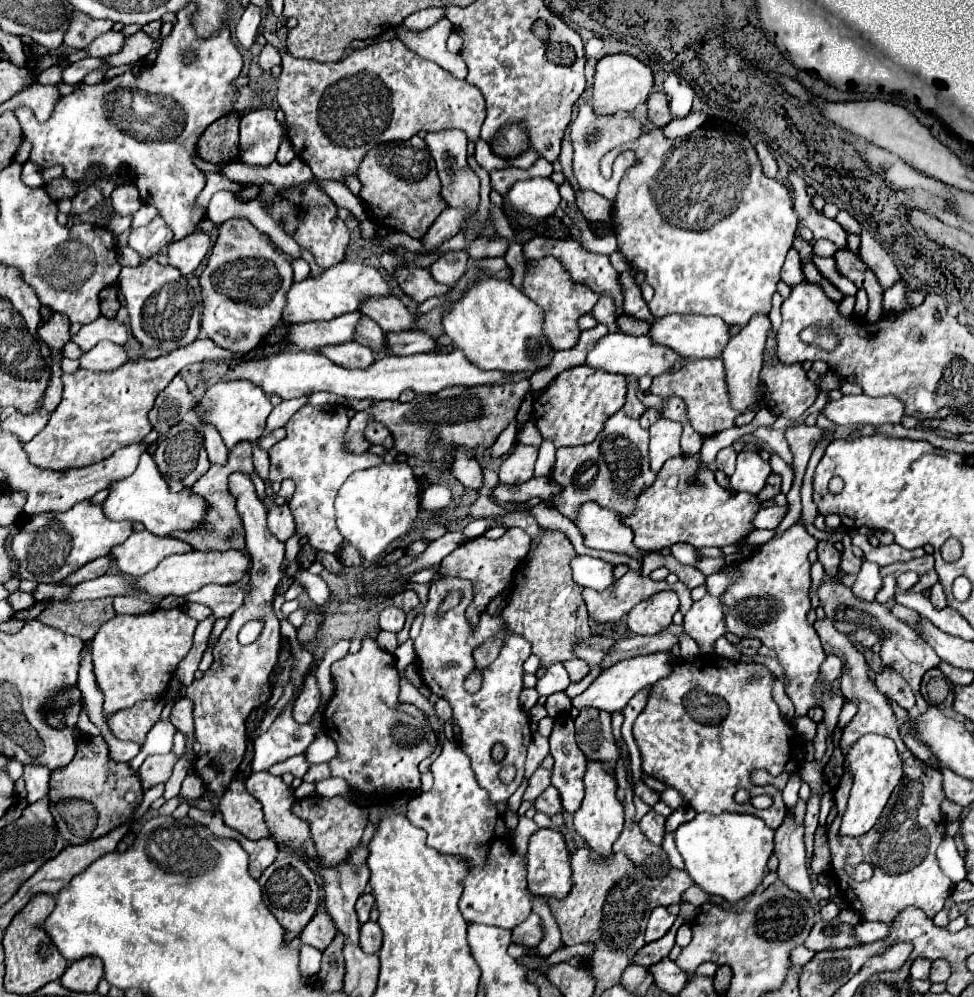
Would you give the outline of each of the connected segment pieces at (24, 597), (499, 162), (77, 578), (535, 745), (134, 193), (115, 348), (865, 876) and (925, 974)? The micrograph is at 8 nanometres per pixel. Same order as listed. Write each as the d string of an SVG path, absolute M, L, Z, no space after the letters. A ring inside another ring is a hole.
M13 592L13 594L7 596L7 602L15 610L27 610L27 608L35 606L35 598L31 594L27 594L27 592Z
M481 139L475 144L475 159L489 173L510 165L509 161L495 155L491 151L489 144Z
M101 556L101 558L97 558L97 560L91 560L89 564L85 564L83 568L79 568L77 572L73 572L67 580L63 580L63 584L73 584L73 586L77 586L77 584L81 584L81 582L85 582L85 580L99 578L99 576L103 576L103 574L109 570L111 564L113 564L111 556Z
M535 732L535 734L533 734L533 740L531 740L529 748L527 748L527 762L525 762L525 778L527 778L527 780L529 780L531 772L535 772L535 770L541 766L541 762L545 760L547 754L549 754L547 738L541 736L539 732Z
M123 184L117 186L111 192L111 202L113 202L113 210L119 216L131 216L141 208L141 196L135 184Z
M99 342L95 348L85 352L79 360L81 368L103 370L103 372L119 368L125 362L129 362L129 356L127 356L125 348L119 346L119 344L111 344L111 342Z
M860 863L858 866L849 866L846 865L844 869L848 872L851 878L863 882L863 880L869 880L873 876L873 868L868 863Z
M917 958L911 966L911 978L919 978L919 980L927 980L929 978L929 970L931 970L931 960L927 958Z

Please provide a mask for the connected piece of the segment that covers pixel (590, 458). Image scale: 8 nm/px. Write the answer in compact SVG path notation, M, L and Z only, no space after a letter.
M617 412L607 418L599 436L583 446L567 446L557 450L557 462L553 466L551 478L559 484L561 492L555 494L551 504L569 520L575 520L579 504L597 502L601 508L613 510L619 516L631 516L635 512L635 500L647 486L657 478L647 464L649 452L649 430L641 428L637 420L629 418L625 412Z

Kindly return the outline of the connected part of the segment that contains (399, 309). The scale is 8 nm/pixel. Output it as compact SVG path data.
M397 296L385 298L369 298L361 312L373 318L385 332L403 332L415 326L415 316L407 310L407 306Z

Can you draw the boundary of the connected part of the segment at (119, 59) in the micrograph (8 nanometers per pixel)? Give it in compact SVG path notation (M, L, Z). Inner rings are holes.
M137 32L133 36L127 38L127 44L123 46L123 50L119 54L107 56L103 58L105 62L113 64L113 66L123 66L123 64L133 64L137 60L143 60L149 52L159 52L161 48L161 38L151 40L145 32Z

